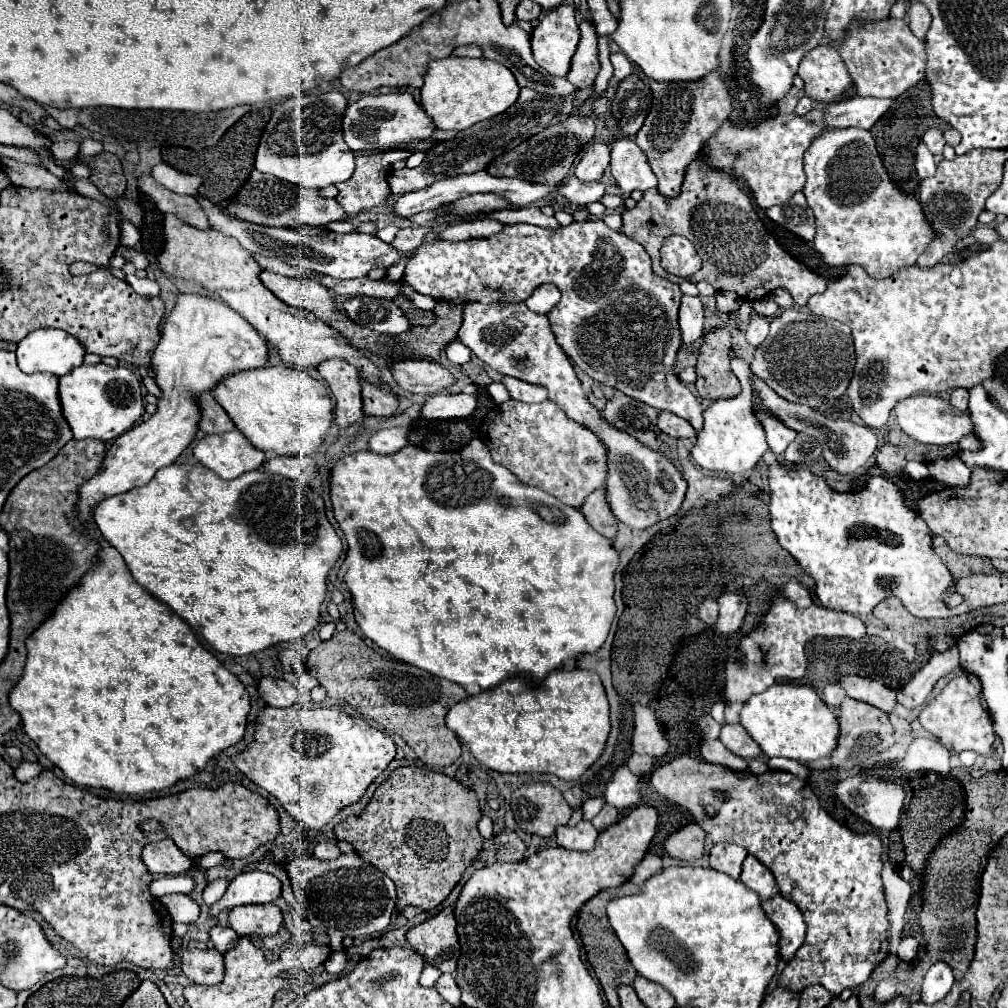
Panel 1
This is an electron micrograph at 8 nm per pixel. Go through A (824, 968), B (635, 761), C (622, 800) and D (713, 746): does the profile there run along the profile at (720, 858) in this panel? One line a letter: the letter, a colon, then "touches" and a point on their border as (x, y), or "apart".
A: touches (733, 843)
B: apart
C: apart
D: apart

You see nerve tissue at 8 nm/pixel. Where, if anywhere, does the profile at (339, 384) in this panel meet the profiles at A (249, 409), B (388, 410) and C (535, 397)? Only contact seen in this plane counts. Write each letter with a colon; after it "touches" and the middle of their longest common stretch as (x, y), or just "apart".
A: touches (333, 408)
B: touches (361, 398)
C: apart

